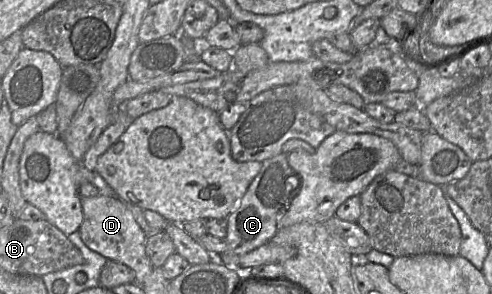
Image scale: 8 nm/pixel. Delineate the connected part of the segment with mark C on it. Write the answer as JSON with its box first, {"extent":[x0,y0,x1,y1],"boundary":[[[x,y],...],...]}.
{"extent":[226,153,299,257],"boundary":[[[281,153],[263,161],[259,173],[249,185],[237,209],[226,218],[227,255],[239,257],[268,244],[278,231],[278,217],[297,195],[299,187],[299,176],[289,166],[287,154]]]}

